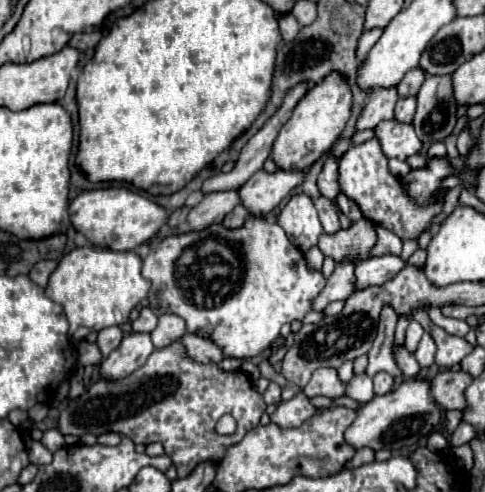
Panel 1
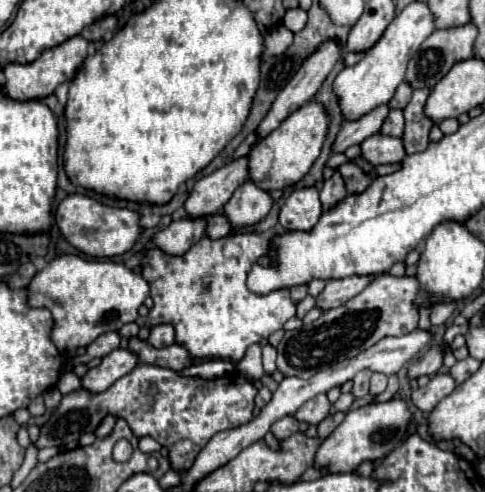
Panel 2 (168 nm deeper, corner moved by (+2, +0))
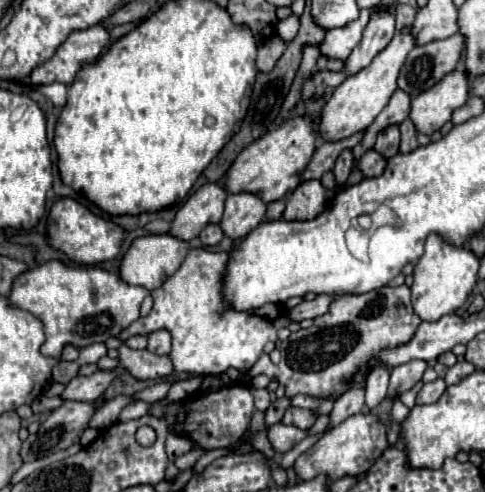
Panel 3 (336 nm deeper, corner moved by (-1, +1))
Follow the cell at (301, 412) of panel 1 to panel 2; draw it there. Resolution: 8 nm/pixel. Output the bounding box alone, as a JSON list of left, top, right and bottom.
[270,415,298,439]

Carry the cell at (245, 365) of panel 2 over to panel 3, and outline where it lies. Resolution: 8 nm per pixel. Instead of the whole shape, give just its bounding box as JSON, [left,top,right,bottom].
[249,286,421,398]

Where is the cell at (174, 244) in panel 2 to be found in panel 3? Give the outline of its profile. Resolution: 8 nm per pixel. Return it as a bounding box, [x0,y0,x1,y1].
[119,234,189,292]

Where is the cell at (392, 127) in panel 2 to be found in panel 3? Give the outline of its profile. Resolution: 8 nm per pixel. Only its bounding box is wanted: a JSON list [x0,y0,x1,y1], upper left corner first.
[375,126,399,158]

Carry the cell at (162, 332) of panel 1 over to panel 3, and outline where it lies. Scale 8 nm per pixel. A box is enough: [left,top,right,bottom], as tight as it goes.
[147,330,171,354]

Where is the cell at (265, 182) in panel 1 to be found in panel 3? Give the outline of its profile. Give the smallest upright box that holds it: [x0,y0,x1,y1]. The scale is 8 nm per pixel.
[219,194,265,238]

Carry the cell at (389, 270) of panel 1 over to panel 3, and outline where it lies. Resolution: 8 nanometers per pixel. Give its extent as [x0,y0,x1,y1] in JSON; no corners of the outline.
[285,294,333,322]

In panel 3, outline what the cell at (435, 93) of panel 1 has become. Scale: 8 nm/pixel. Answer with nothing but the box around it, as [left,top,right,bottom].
[399,118,431,154]

